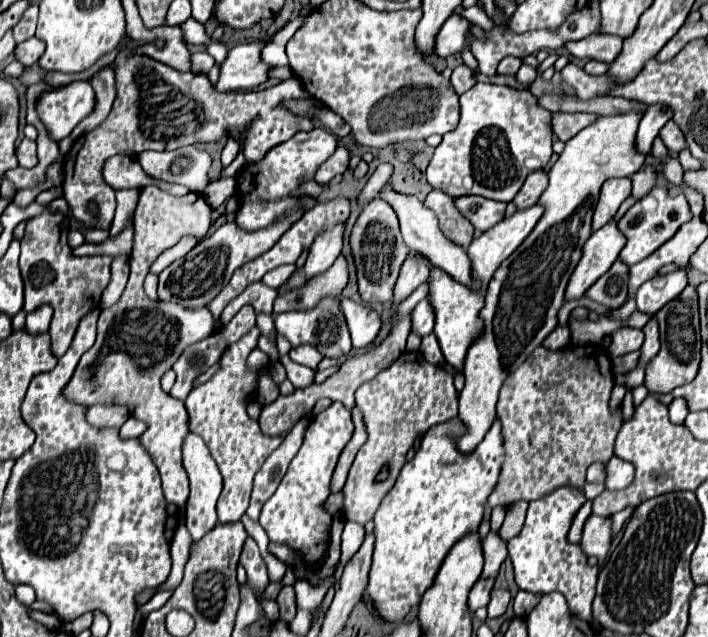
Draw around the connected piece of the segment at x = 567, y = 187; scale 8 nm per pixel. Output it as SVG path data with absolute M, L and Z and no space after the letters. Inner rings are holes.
M634 111L600 117L566 143L566 149L548 171L548 187L538 199L544 213L516 253L494 273L488 285L484 309L480 311L484 323L482 333L466 353L466 383L460 391L460 417L468 425L468 433L458 439L460 451L468 453L484 439L496 419L496 401L502 381L512 369L518 369L518 365L522 365L522 361L526 361L526 357L530 357L530 353L558 325L556 315L564 303L566 283L580 261L582 245L592 235L592 211L602 183L610 177L630 177L644 163L644 155L634 149L640 117L642 113Z

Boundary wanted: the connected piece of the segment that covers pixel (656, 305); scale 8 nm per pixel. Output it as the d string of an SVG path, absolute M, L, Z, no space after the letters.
M678 269L668 275L656 275L638 289L636 293L638 311L648 315L656 313L660 307L678 297L686 285L688 285L688 269Z

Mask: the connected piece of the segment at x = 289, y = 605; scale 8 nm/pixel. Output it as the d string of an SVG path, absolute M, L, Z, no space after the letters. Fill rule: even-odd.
M286 585L282 587L280 595L278 595L278 605L280 605L280 617L284 621L292 621L296 617L296 595L294 595L294 587Z

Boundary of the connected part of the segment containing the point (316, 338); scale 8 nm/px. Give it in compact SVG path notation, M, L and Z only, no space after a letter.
M338 297L322 299L318 303L318 307L314 307L312 311L286 311L286 313L280 313L280 315L276 315L274 323L276 323L278 335L286 337L292 347L312 345L324 357L334 357L334 359L340 359L340 357L344 357L344 355L348 355L352 351L348 327L346 327L342 311L338 307Z

